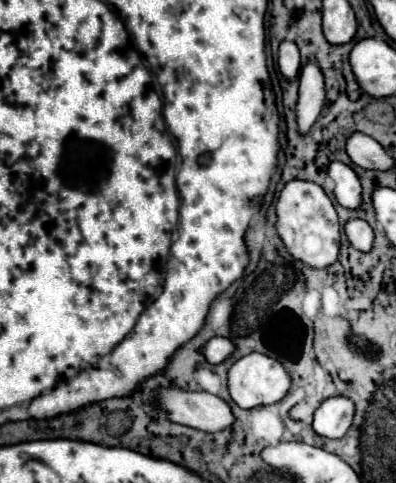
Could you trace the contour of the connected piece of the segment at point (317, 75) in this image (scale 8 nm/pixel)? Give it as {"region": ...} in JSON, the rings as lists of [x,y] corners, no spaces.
{"region":[[[310,60],[300,74],[300,92],[298,92],[298,102],[296,102],[296,124],[298,124],[298,134],[306,134],[312,124],[316,122],[322,106],[324,106],[324,76],[320,68]]]}

